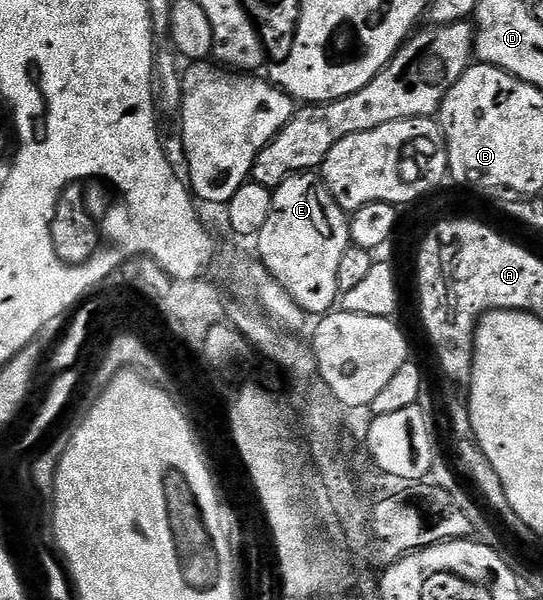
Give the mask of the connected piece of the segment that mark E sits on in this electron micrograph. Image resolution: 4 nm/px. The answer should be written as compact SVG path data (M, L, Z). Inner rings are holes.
M315 171L293 173L274 189L271 198L273 211L269 211L269 219L265 222L265 227L261 227L257 238L258 260L267 268L271 277L276 277L287 288L287 294L302 307L304 314L326 315L332 312L341 297L337 287L341 255L345 255L351 245L351 222L348 214L333 199L322 176Z

